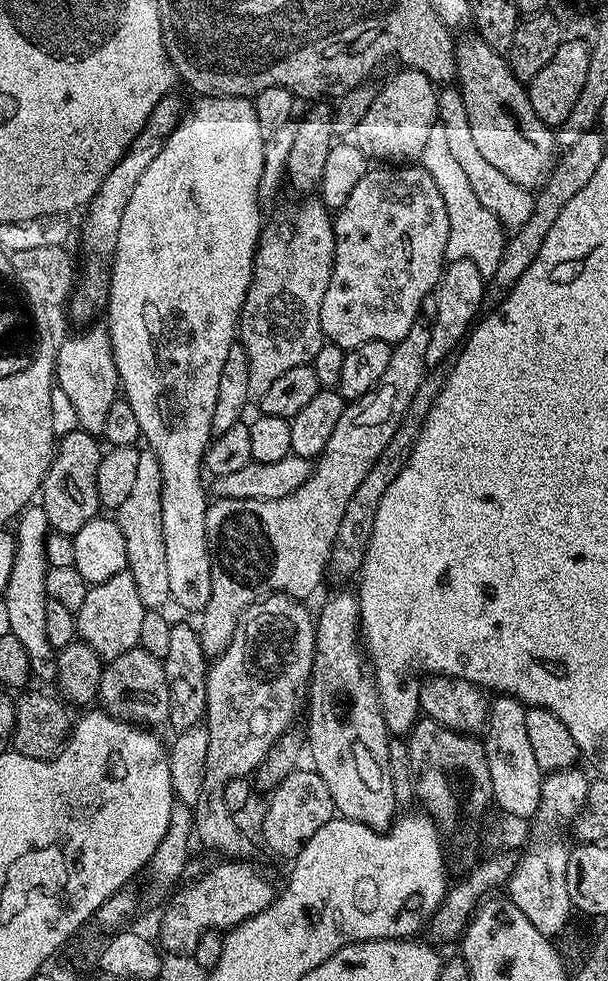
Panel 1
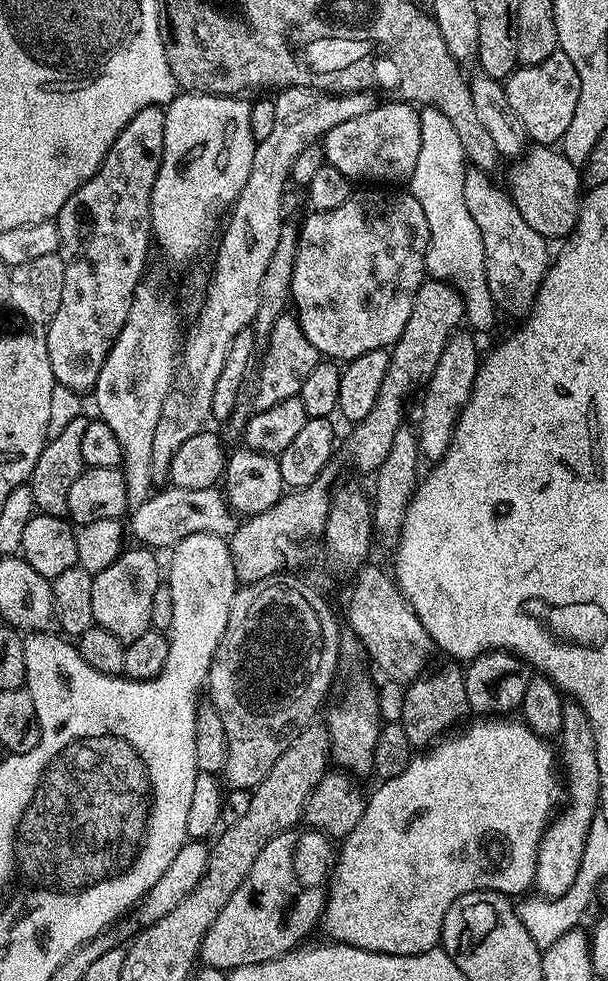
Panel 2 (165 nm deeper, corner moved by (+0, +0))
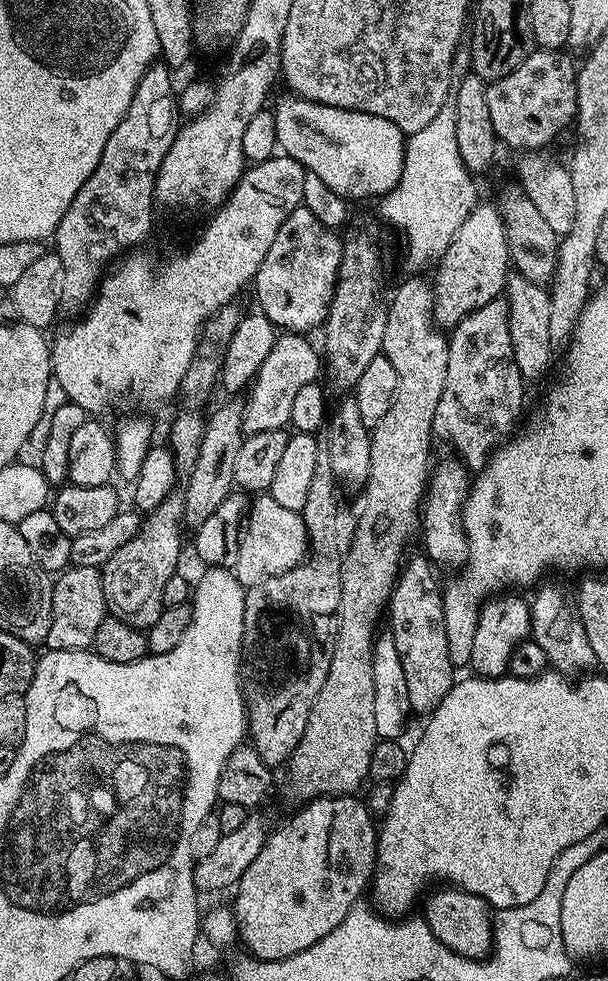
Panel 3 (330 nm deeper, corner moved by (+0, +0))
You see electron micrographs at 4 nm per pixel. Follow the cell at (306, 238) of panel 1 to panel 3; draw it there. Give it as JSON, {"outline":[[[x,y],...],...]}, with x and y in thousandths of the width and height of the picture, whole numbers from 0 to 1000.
{"outline":[[[467,338],[456,341],[451,357],[438,361],[438,369],[424,377],[419,387],[406,397],[408,408],[400,409],[396,418],[398,440],[401,444],[431,442],[434,438],[472,437],[477,418],[484,415],[484,406],[497,398],[497,393],[521,390],[530,379],[530,363],[516,352],[507,348],[505,341],[492,338]]]}

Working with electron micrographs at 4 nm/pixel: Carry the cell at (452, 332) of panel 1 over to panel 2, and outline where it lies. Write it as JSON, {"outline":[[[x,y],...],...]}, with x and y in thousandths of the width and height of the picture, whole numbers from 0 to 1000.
{"outline":[[[752,336],[734,349],[727,357],[727,365],[720,365],[720,373],[714,373],[714,381],[701,385],[704,401],[691,412],[691,433],[683,433],[681,439],[691,455],[692,466],[699,470],[724,469],[747,446],[750,432],[757,429],[760,418],[776,401],[783,378],[789,376],[793,359],[783,356],[785,344],[770,336]]]}

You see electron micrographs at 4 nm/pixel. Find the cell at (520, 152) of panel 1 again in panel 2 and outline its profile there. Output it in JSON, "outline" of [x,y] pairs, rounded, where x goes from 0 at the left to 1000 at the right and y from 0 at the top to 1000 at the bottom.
{"outline":[[[908,149],[870,150],[844,167],[849,168],[836,175],[832,195],[845,210],[852,210],[852,218],[859,218],[865,227],[900,245],[938,241],[954,220],[956,172],[941,169]]]}

